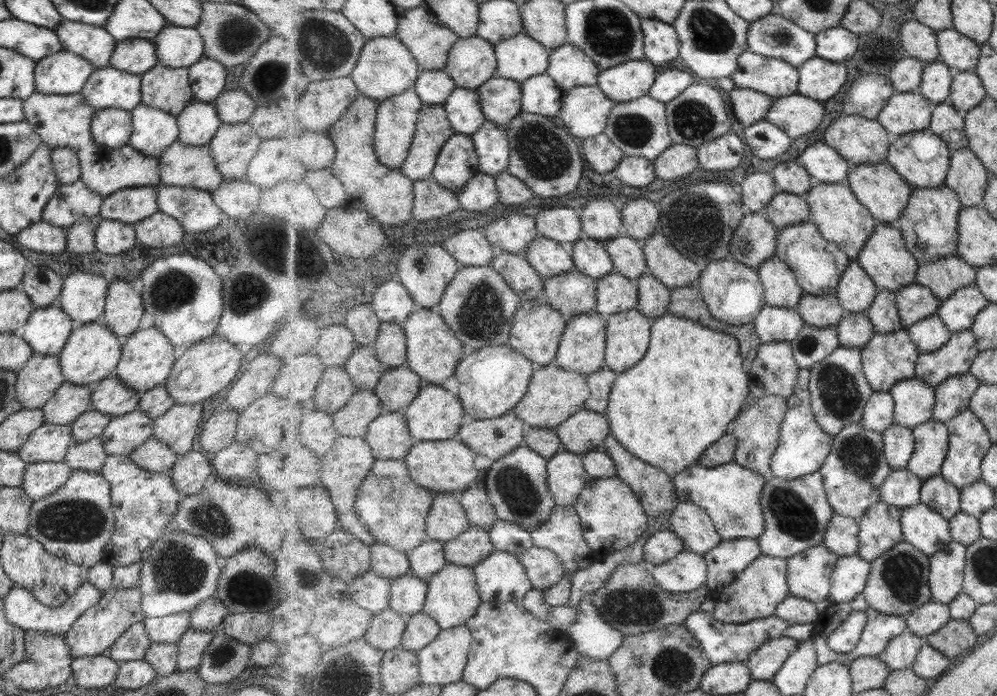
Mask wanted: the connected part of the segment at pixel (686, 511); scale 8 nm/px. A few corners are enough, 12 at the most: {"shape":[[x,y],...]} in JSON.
{"shape":[[681,501],[672,530],[706,555],[724,539],[707,511]]}

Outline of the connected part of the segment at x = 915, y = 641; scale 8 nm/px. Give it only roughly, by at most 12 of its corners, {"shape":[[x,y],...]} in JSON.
{"shape":[[907,630],[878,657],[892,670],[911,669],[925,638]]}

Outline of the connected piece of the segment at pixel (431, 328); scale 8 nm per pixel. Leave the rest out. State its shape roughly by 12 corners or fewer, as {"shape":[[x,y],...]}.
{"shape":[[418,307],[404,324],[409,365],[425,383],[456,375],[464,344]]}

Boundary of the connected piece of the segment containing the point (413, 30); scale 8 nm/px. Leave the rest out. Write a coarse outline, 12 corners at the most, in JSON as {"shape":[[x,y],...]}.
{"shape":[[426,5],[401,11],[395,35],[424,70],[446,70],[460,39]]}

